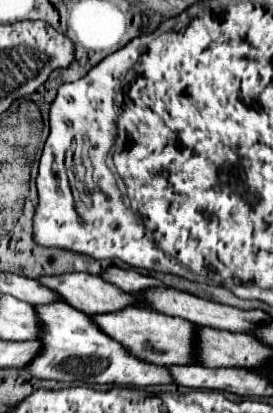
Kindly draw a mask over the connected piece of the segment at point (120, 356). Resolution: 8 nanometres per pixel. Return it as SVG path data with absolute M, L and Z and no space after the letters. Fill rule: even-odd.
M64 302L58 304L38 304L34 306L38 312L38 324L42 324L42 336L38 336L40 344L46 344L46 352L34 360L34 364L26 364L26 370L32 376L42 380L60 380L60 382L86 382L86 384L118 384L118 386L152 386L152 384L170 384L172 378L164 366L154 366L140 362L138 358L130 356L118 342L108 338L98 330L92 318Z

